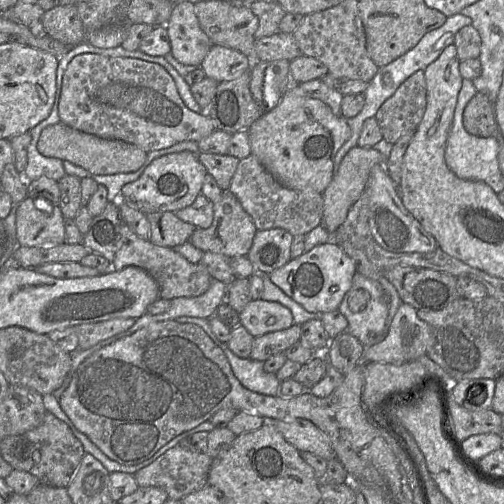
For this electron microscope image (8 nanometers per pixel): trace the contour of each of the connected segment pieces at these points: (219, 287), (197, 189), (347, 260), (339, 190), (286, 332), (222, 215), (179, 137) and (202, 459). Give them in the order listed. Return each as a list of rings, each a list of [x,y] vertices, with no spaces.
[[[212,279],[209,288],[203,294],[196,297],[175,298],[170,301],[170,306],[167,311],[156,315],[145,313],[137,318],[128,330],[103,340],[92,348],[94,348],[95,352],[104,346],[132,335],[137,330],[142,329],[152,322],[175,320],[180,316],[210,319],[215,315],[219,305],[226,302],[227,287],[228,284]]]
[[[182,151],[164,155],[152,161],[135,181],[125,184],[120,191],[119,202],[150,214],[154,212],[176,212],[190,206],[201,193],[207,171],[197,154]]]
[[[331,239],[297,258],[290,259],[284,266],[272,271],[269,278],[308,312],[323,314],[339,308],[344,295],[352,286],[355,273],[354,261]]]
[[[352,147],[343,157],[338,171],[322,193],[323,216],[322,225],[333,235],[345,221],[351,206],[359,199],[367,187],[371,169],[377,164],[384,164],[386,158],[373,147]]]
[[[300,325],[266,333],[253,340],[250,359],[265,362],[270,357],[284,353],[290,346],[300,341]]]
[[[229,190],[223,191],[219,199],[213,203],[214,215],[211,226],[206,229],[196,228],[189,242],[203,252],[222,254],[229,258],[246,256],[257,231],[252,218]]]
[[[93,53],[77,55],[69,63],[62,81],[59,117],[71,128],[122,140],[147,153],[183,141],[198,142],[216,129],[204,112],[195,113],[185,105],[175,81],[161,65]]]
[[[176,445],[154,462],[136,472],[134,478],[139,487],[162,488],[166,491],[168,499],[181,500],[208,485],[211,462],[212,458],[206,453],[192,452]]]

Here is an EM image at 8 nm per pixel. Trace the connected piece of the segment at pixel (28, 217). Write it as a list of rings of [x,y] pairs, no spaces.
[[[27,196],[17,207],[18,246],[53,246],[65,243],[65,218],[57,205]]]

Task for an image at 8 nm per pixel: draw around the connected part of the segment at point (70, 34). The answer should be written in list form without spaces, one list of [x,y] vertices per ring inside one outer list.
[[[59,4],[45,11],[41,21],[48,36],[68,46],[76,46],[86,39],[76,5]]]

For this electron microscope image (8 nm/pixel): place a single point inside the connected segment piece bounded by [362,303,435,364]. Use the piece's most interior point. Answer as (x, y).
(408, 338)

